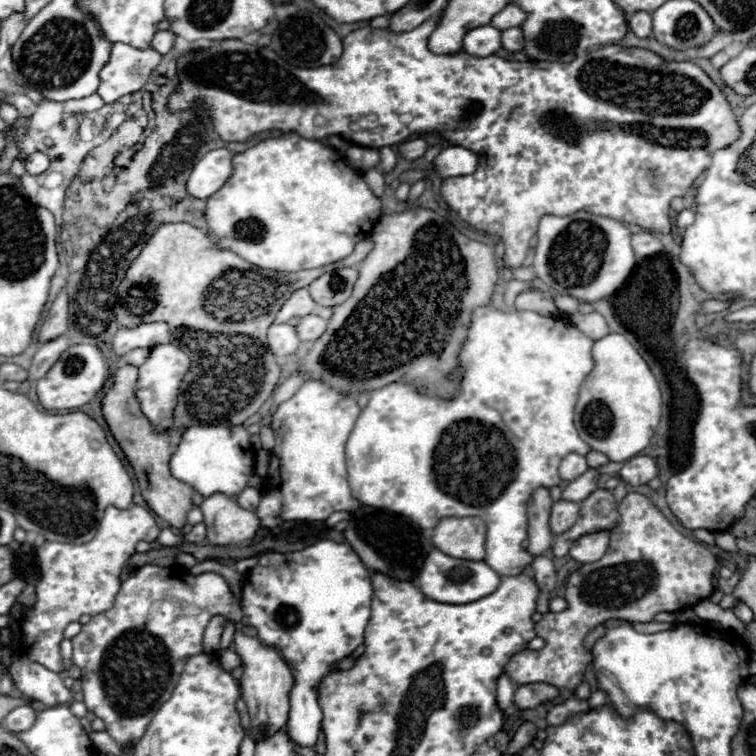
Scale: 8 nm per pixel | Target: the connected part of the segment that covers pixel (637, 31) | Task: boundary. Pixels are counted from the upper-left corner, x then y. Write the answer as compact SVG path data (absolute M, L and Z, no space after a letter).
M637 12L629 18L629 26L633 30L633 34L637 38L649 38L653 32L653 24L651 24L651 14L649 12Z

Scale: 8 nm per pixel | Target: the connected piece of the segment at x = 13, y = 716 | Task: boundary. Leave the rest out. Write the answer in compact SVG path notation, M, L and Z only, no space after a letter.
M23 706L23 708L15 708L11 710L5 720L3 720L3 726L9 730L9 732L23 732L25 728L31 728L33 726L33 720L35 720L35 710L31 706Z

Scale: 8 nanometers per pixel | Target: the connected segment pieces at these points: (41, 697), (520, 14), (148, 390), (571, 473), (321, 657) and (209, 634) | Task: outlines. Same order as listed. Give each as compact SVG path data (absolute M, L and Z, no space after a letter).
M27 656L13 660L13 682L23 696L45 706L69 706L73 702L73 692L63 684L63 676L31 662Z
M509 4L499 14L493 16L491 26L495 26L497 30L507 30L507 28L519 26L523 20L525 20L525 12L521 8L517 8L515 4Z
M161 344L155 346L145 360L143 366L139 366L139 382L137 382L137 398L141 400L141 410L151 420L155 428L169 428L173 424L173 408L177 404L177 392L179 384L189 368L189 356L183 352L177 344Z
M569 454L563 458L561 466L559 466L559 474L563 480L575 480L577 476L581 476L583 472L587 472L587 460L585 456L579 456L579 454Z
M319 540L299 552L267 552L247 576L241 592L243 624L255 626L261 644L277 648L291 668L295 684L285 732L301 748L313 748L321 730L317 684L333 670L335 662L363 644L371 594L371 574L347 542Z
M213 616L211 622L207 624L207 630L205 630L205 636L203 636L203 648L205 652L219 652L219 640L221 640L221 634L223 634L223 628L227 626L227 618L225 616Z

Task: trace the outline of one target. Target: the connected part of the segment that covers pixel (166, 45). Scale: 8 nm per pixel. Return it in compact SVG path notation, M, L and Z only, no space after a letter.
M169 30L157 32L157 34L153 36L149 48L151 48L151 50L157 50L159 54L167 54L167 52L171 50L171 46L173 46L173 38L175 38L175 36L173 36Z

